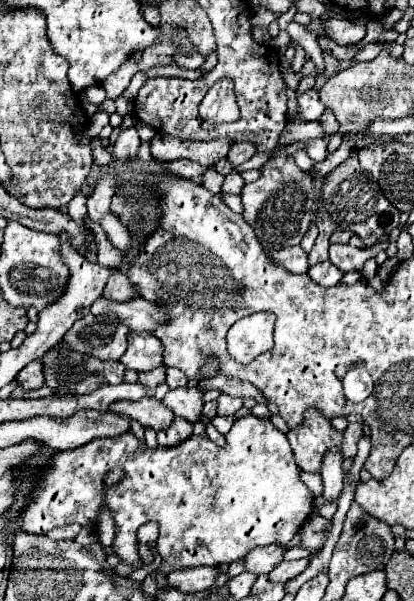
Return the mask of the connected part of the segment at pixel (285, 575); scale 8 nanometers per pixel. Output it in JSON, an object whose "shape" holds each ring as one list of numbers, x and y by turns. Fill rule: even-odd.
{"shape":[[296,560,296,562,280,562,278,566,274,566,274,570,268,574,270,582,280,582,284,584,286,580,298,576,300,572,304,572,308,566,308,560]]}

